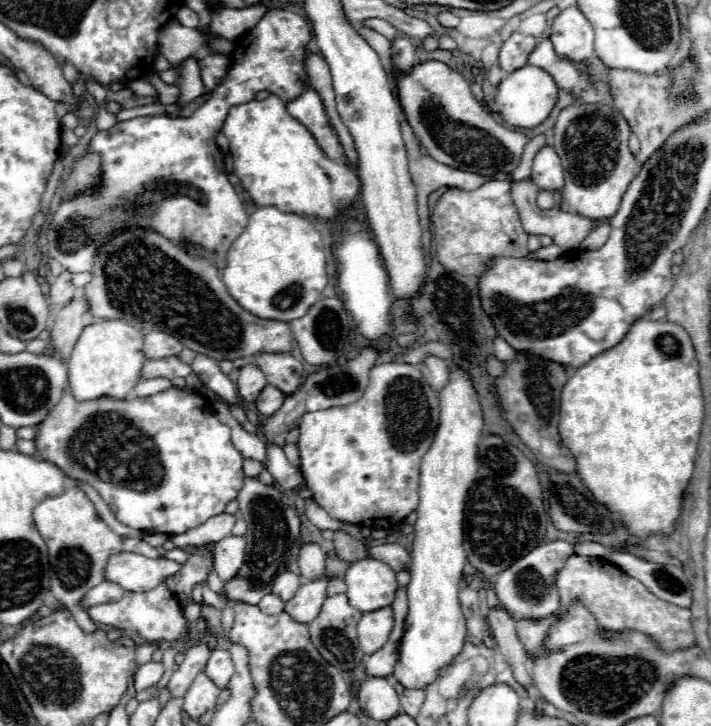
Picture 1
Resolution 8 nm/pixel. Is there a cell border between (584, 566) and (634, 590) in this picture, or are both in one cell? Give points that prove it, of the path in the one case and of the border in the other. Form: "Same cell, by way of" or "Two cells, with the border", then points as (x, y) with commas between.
Same cell, by way of (608, 591)

